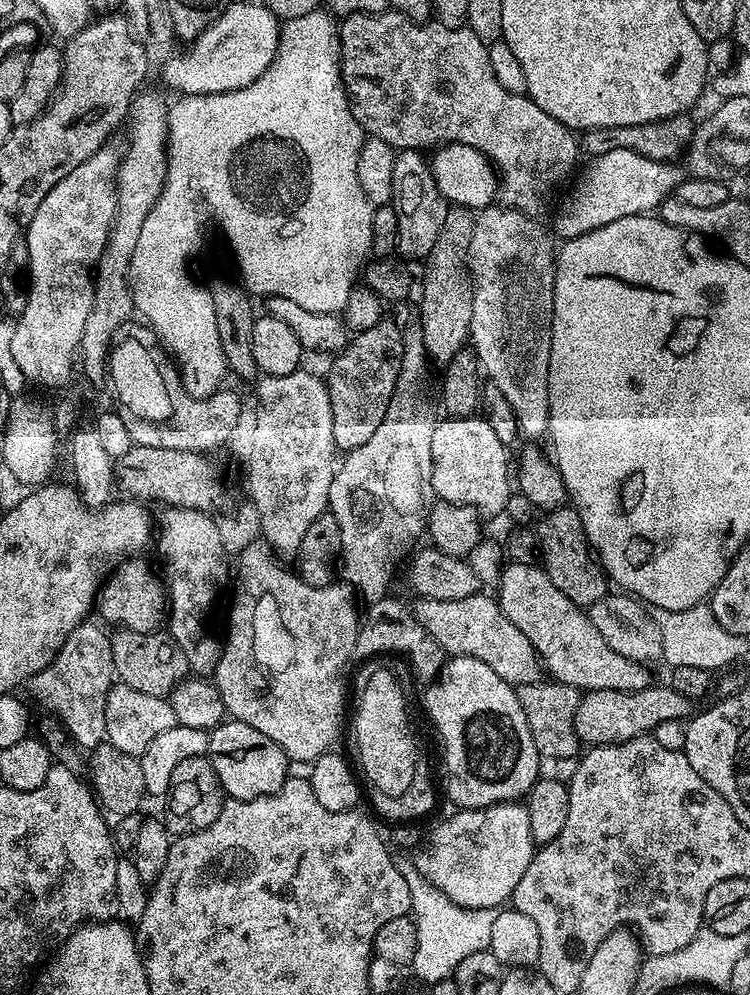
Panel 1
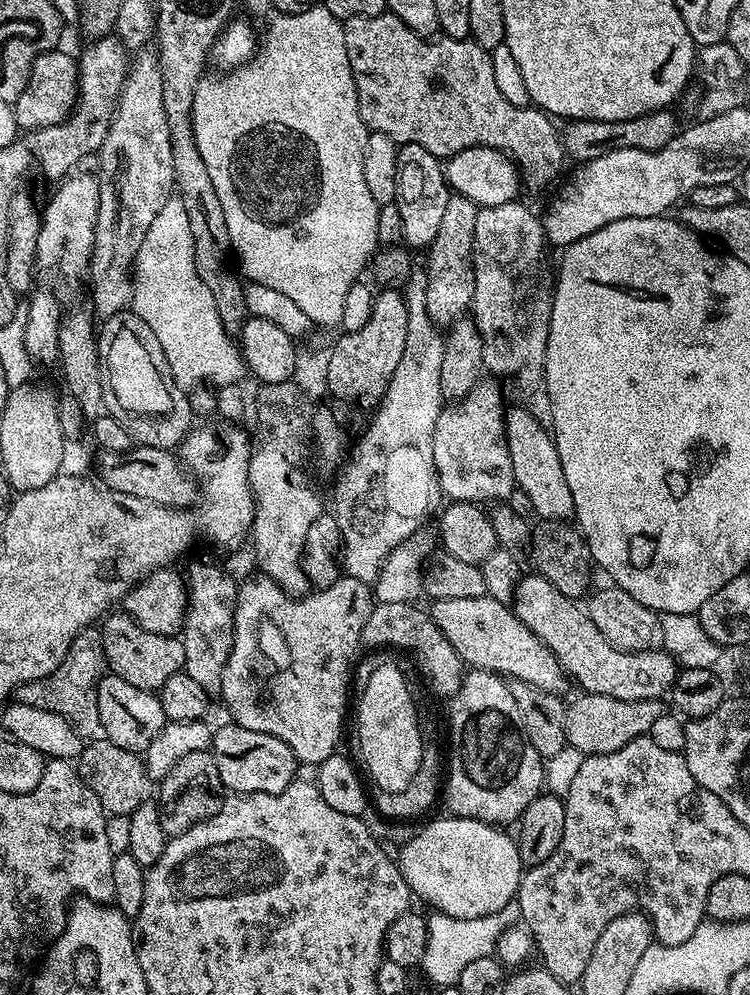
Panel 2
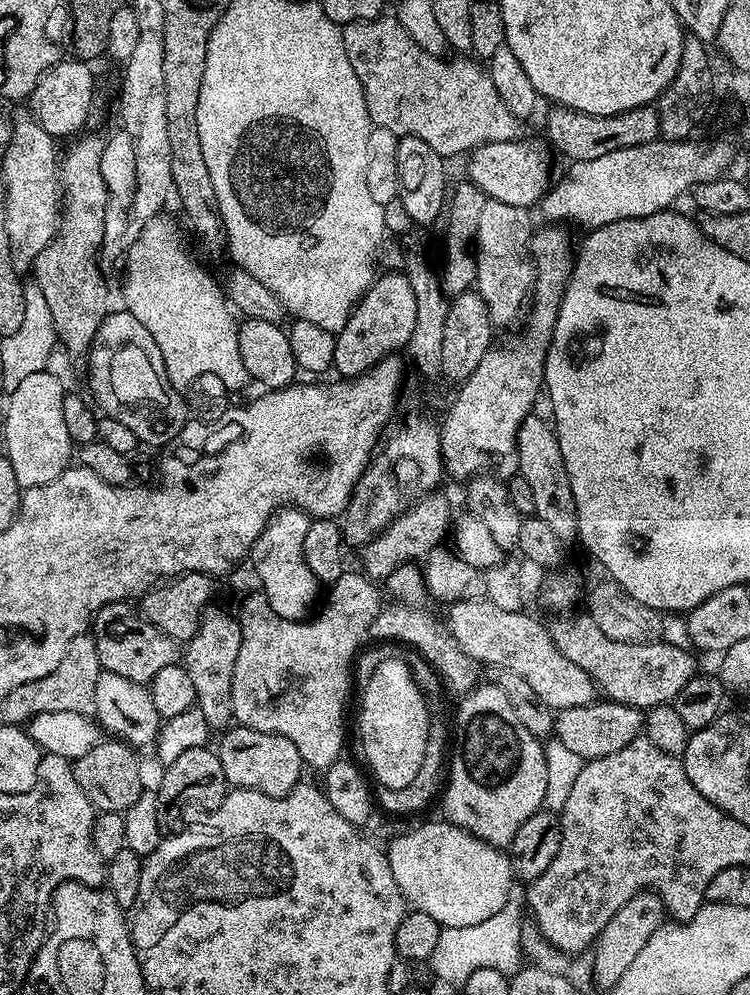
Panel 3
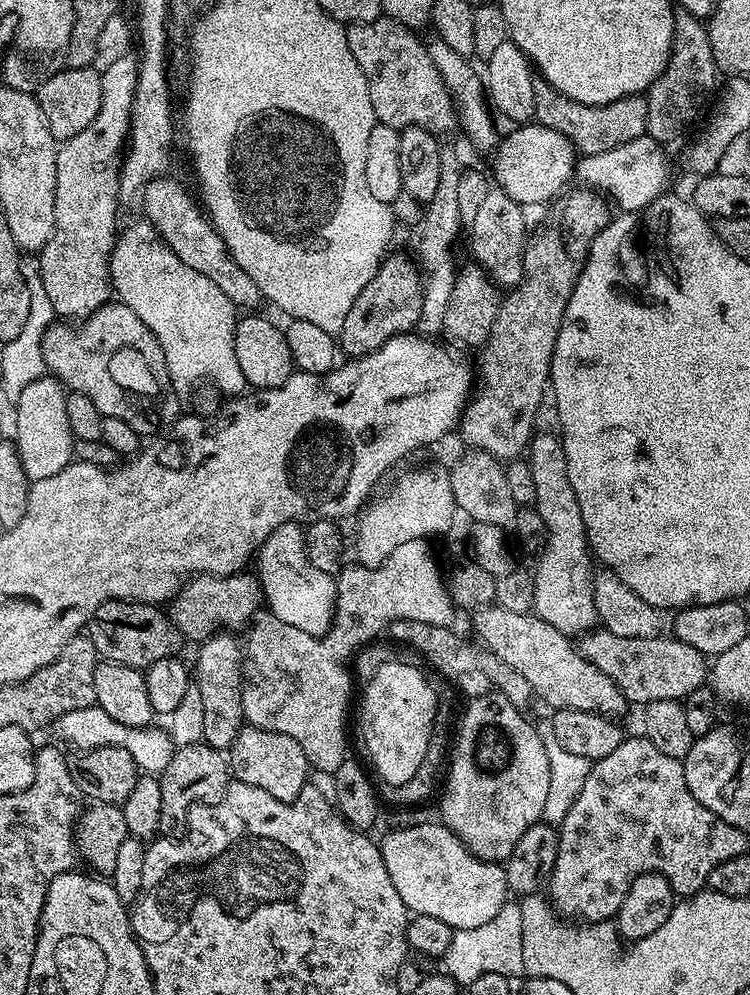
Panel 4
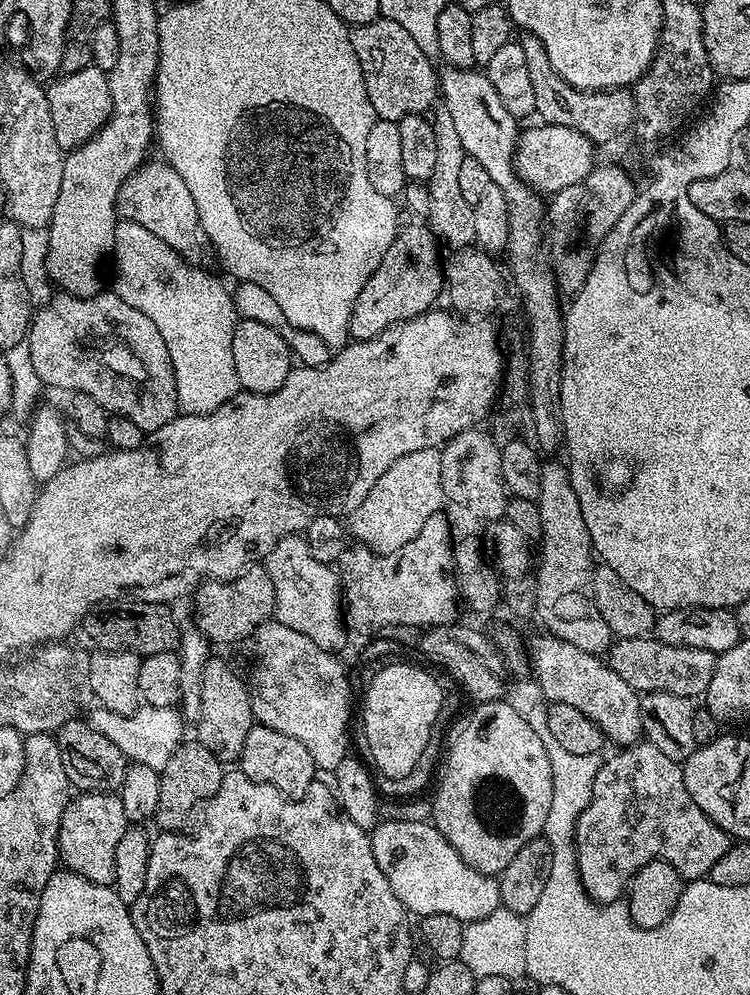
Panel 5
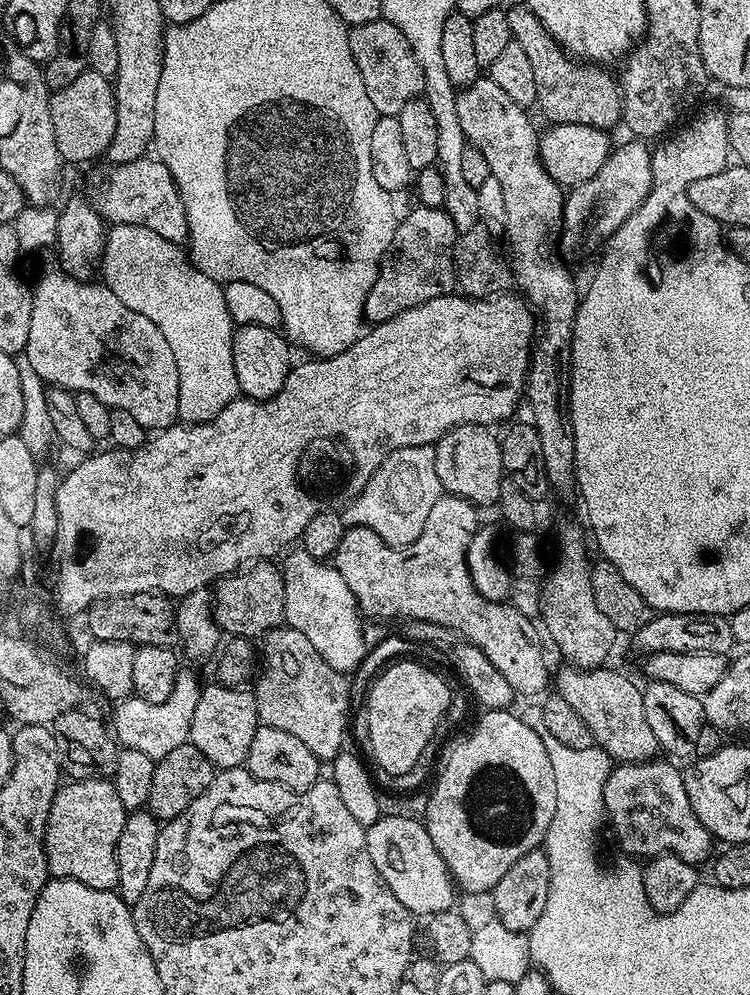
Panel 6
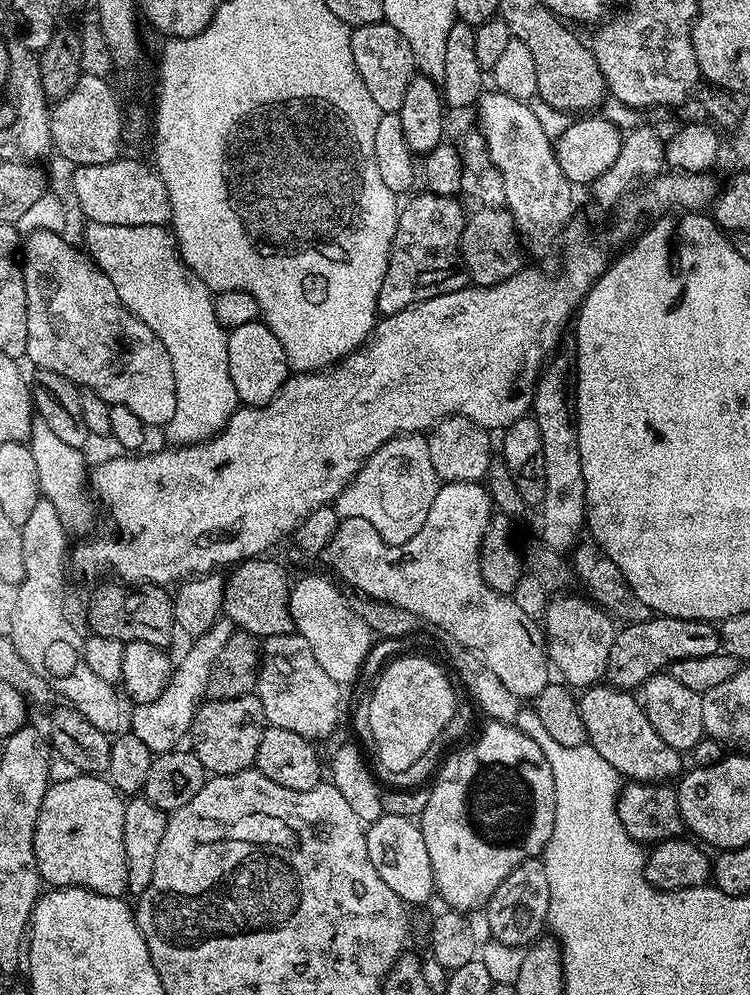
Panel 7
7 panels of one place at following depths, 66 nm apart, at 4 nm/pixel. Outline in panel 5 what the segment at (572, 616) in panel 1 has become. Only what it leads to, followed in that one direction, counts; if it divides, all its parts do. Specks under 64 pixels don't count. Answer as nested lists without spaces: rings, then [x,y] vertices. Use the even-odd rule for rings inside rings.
[[[648,636],[617,639],[606,653],[606,663],[636,692],[665,692],[689,698],[700,698],[714,678],[717,653],[674,646]]]

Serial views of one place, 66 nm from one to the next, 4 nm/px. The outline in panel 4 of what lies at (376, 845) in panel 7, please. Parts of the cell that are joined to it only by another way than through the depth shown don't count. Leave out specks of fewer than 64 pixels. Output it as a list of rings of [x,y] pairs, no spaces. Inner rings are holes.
[[[427,822],[410,829],[383,833],[379,846],[386,862],[386,874],[390,874],[390,882],[394,882],[394,890],[398,890],[398,898],[402,898],[409,913],[439,918],[454,930],[474,930],[474,926],[483,926],[485,922],[490,922],[490,918],[494,918],[494,914],[498,914],[498,910],[509,903],[506,874],[499,863],[479,860],[472,855],[467,846],[442,822],[435,823]]]

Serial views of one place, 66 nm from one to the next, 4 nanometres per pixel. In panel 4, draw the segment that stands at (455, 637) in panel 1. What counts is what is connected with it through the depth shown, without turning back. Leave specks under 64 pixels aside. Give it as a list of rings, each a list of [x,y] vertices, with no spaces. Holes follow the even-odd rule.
[[[495,606],[481,608],[475,613],[472,624],[476,627],[476,636],[481,640],[483,647],[489,652],[498,654],[502,662],[514,666],[526,682],[530,682],[533,697],[545,700],[549,709],[569,708],[570,710],[586,710],[597,712],[599,716],[620,718],[630,702],[594,666],[580,653],[579,647],[569,637],[564,636],[550,622],[541,620],[535,614],[523,612],[514,614],[514,610],[502,610]]]

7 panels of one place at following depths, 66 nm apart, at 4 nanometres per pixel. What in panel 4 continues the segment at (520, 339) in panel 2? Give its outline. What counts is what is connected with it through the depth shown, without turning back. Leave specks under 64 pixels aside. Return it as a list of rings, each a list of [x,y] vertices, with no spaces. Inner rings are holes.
[[[495,186],[489,187],[486,199],[480,205],[478,215],[472,219],[470,231],[472,231],[472,257],[479,264],[492,283],[504,290],[511,290],[524,278],[524,242],[526,239],[526,228],[524,232],[524,212],[521,205],[515,204],[503,190]]]

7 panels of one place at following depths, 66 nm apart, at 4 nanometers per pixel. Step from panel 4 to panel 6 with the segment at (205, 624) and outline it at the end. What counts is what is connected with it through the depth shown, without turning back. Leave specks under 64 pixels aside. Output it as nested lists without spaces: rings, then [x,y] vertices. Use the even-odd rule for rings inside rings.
[[[251,560],[236,572],[222,576],[214,584],[212,613],[221,633],[232,638],[260,638],[284,624],[284,574],[272,560]]]

